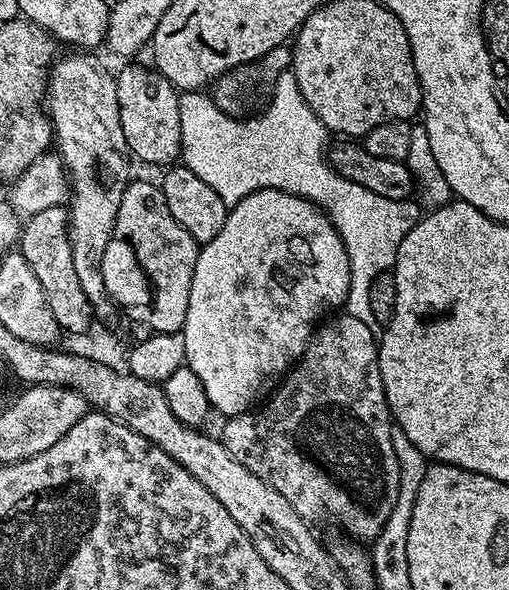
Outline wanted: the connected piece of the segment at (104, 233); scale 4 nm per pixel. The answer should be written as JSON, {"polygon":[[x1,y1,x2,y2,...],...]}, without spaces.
{"polygon":[[68,53,64,60,53,62,46,88,46,114,52,120,54,147,60,156,60,162,70,184,70,202,67,204,68,240,70,253,74,257,74,269,82,285,82,293,92,306,93,316,97,320,111,320,118,308,102,281,102,257,106,245,112,239,114,221,118,217,118,205,122,205,122,193,130,182,128,159,130,152,123,136,122,122,119,120,118,89,113,72,108,72,92,53]]}

